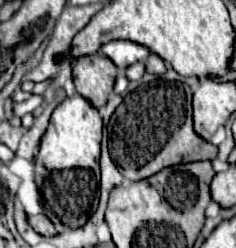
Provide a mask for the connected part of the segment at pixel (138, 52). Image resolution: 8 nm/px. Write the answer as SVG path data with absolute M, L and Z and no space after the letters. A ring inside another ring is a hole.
M114 40L114 42L104 44L100 50L118 68L128 68L130 64L140 62L140 60L144 60L148 56L148 50L144 46L140 46L136 42L130 42L130 40Z

